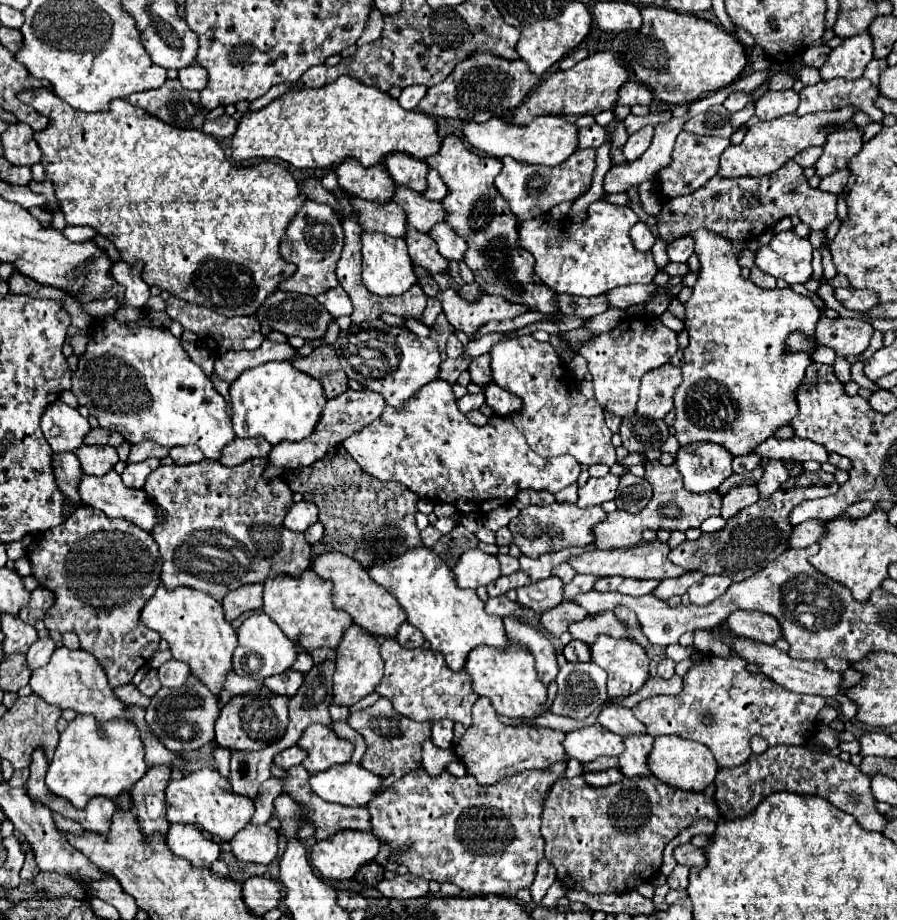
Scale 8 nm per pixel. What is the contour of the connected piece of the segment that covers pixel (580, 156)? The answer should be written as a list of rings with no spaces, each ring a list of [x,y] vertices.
[[[594,148],[578,150],[556,168],[528,166],[528,164],[516,162],[514,158],[502,158],[504,166],[502,166],[502,172],[496,176],[494,184],[498,192],[508,200],[518,220],[532,218],[542,210],[550,210],[552,206],[564,200],[576,200],[578,196],[582,196],[590,188],[590,180],[594,172],[594,156],[596,156]]]

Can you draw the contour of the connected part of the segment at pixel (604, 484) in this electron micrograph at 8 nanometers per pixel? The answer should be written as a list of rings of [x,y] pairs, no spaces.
[[[606,474],[602,478],[588,478],[588,482],[582,488],[578,488],[576,506],[588,508],[588,506],[598,506],[606,500],[614,500],[618,482],[620,482],[620,476],[614,476],[614,474]]]

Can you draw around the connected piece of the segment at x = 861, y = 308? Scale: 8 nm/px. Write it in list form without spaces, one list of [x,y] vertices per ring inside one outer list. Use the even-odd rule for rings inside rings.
[[[836,288],[834,290],[836,300],[848,308],[848,310],[856,310],[856,312],[866,312],[870,308],[874,308],[878,304],[878,298],[872,290],[856,290],[856,288]]]

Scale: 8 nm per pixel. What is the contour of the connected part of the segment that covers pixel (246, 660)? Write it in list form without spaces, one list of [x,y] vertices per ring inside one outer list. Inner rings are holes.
[[[252,614],[238,628],[238,648],[234,650],[234,672],[238,676],[248,676],[254,678],[256,682],[262,682],[268,676],[282,674],[284,670],[288,670],[294,664],[298,650],[300,644],[296,640],[288,640],[288,636],[276,626],[276,622],[272,622],[272,618],[268,618],[268,614]]]

